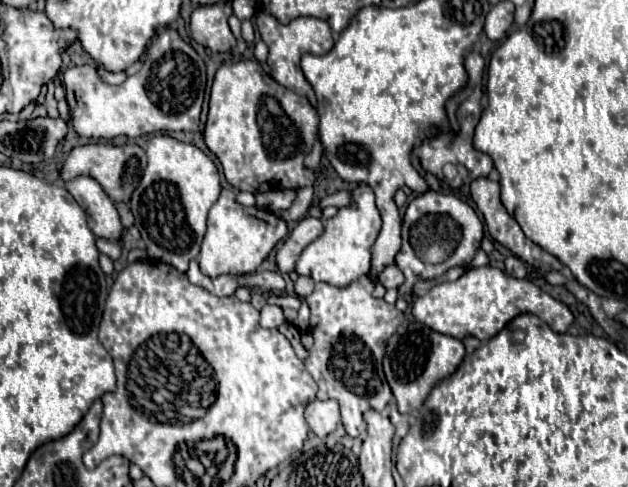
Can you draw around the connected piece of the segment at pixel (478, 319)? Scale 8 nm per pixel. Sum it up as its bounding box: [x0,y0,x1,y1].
[412,265,542,341]

